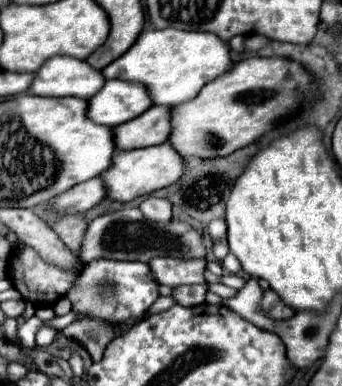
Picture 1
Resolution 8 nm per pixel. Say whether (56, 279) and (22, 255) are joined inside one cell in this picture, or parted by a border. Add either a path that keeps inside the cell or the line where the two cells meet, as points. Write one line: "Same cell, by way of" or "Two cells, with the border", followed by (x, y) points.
Same cell, by way of (34, 273)

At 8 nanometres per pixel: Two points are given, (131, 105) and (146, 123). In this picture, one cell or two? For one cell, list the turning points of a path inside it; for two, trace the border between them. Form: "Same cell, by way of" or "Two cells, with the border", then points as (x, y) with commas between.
Two cells, with the border (114, 129), (117, 126), (125, 125), (131, 120), (137, 119), (154, 105)

